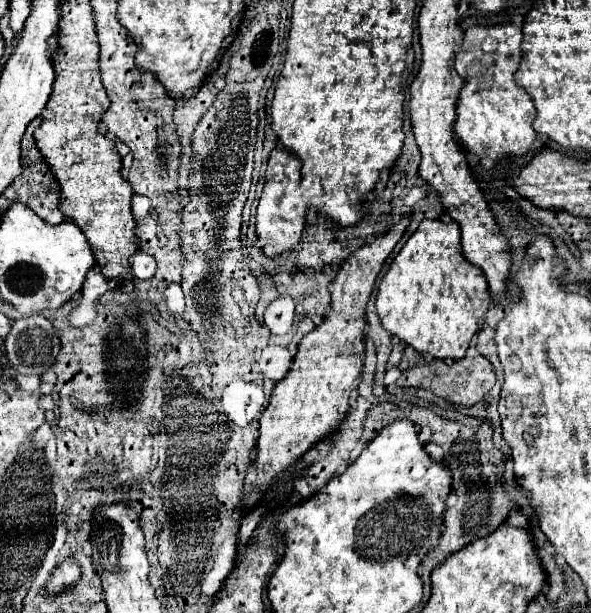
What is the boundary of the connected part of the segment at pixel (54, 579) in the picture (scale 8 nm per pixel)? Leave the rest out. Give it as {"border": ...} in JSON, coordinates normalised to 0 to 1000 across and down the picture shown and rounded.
{"border":[[[115,909],[112,915],[105,915],[91,935],[85,938],[81,951],[78,951],[78,967],[81,971],[102,971],[105,964],[112,964],[115,958],[122,958],[132,945],[139,941],[139,925],[125,909]]]}

